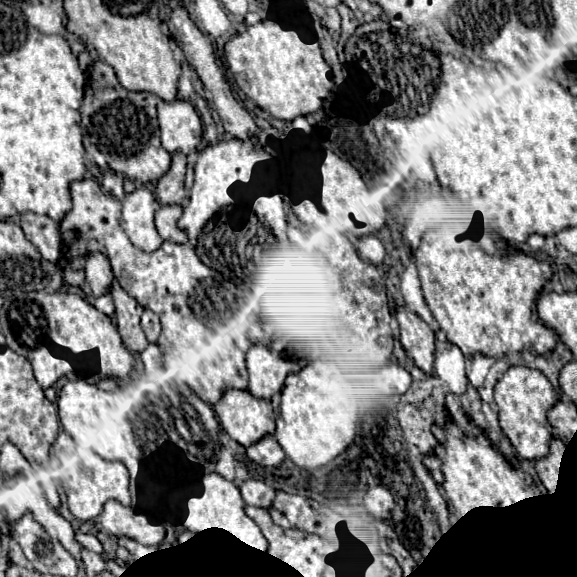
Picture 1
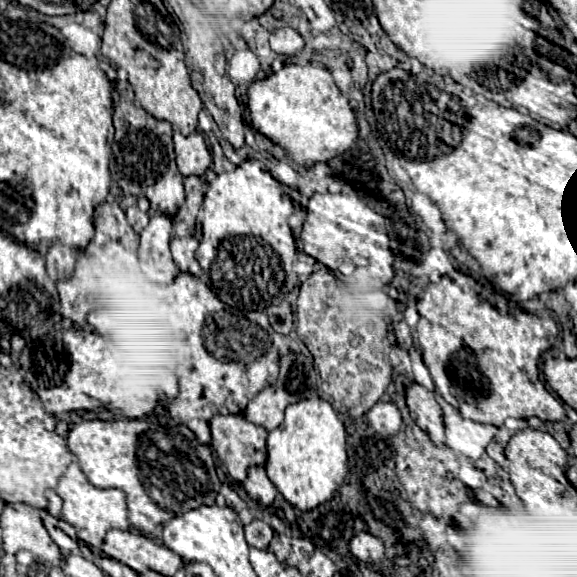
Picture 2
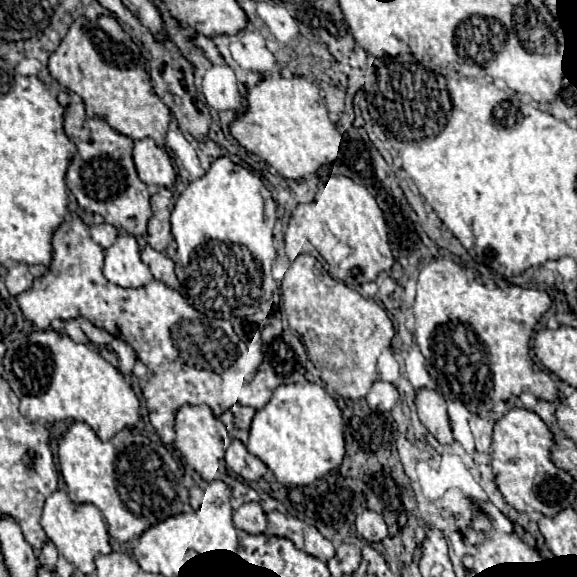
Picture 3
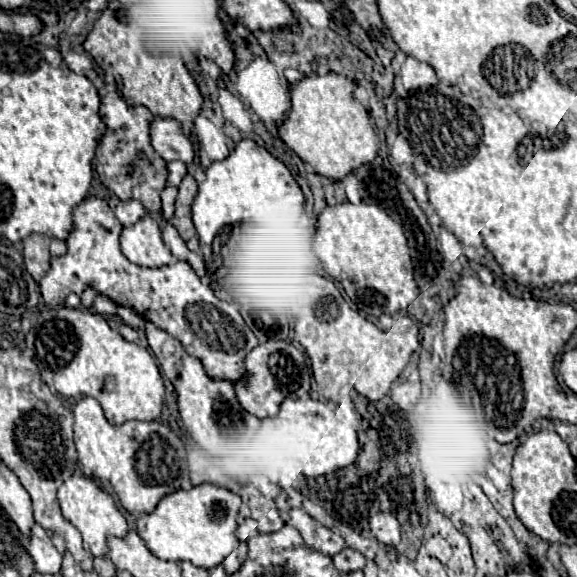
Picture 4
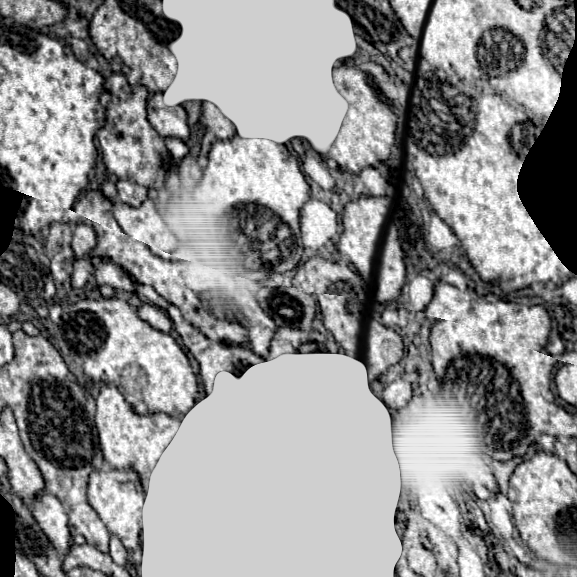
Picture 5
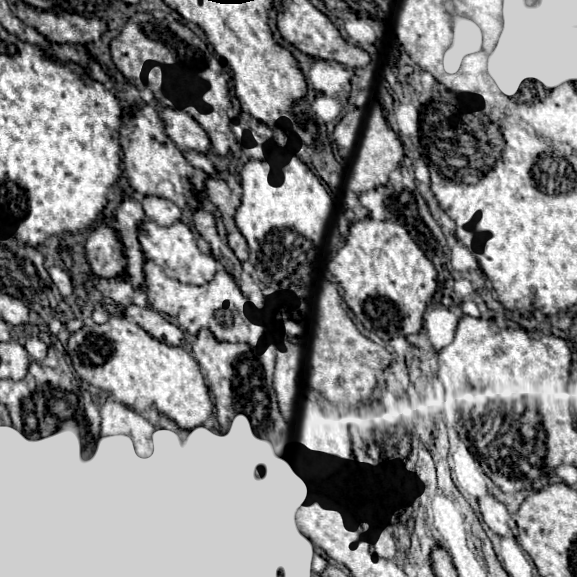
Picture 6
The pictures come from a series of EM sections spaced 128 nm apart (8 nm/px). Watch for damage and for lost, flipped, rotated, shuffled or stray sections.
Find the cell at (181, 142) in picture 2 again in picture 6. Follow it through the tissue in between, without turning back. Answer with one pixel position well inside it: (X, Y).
(184, 130)

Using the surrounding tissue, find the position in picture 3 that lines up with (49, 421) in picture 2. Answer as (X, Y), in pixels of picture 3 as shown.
(30, 439)

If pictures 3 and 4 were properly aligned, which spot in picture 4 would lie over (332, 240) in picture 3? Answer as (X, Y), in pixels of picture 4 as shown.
(345, 264)

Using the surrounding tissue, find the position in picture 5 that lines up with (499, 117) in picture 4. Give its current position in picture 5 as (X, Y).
(483, 102)

